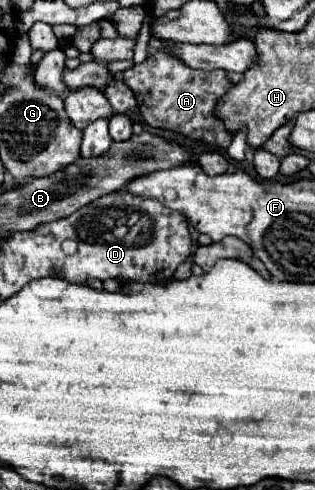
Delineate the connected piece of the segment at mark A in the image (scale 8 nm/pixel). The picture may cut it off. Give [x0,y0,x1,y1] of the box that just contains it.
[123,36,233,150]

